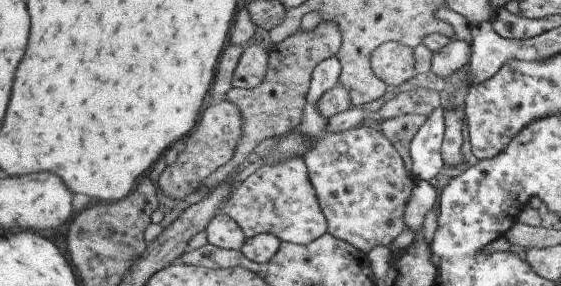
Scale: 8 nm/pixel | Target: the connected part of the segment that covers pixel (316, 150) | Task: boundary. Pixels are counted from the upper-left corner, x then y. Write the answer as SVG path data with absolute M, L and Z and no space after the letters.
M337 57L326 59L316 67L314 71L311 91L308 91L306 107L304 107L304 120L300 123L300 131L308 143L312 143L310 149L306 149L304 162L307 164L311 175L312 184L315 185L315 191L319 197L320 207L328 219L328 233L334 235L337 239L342 239L350 243L358 250L364 253L370 253L378 245L390 247L396 237L406 231L406 207L408 199L412 198L412 191L415 191L418 179L414 177L412 171L408 171L404 163L403 156L396 150L396 147L390 143L388 137L383 131L376 131L370 127L358 127L347 131L330 131L330 118L320 115L318 103L326 91L330 91L340 84L342 74L342 65Z

